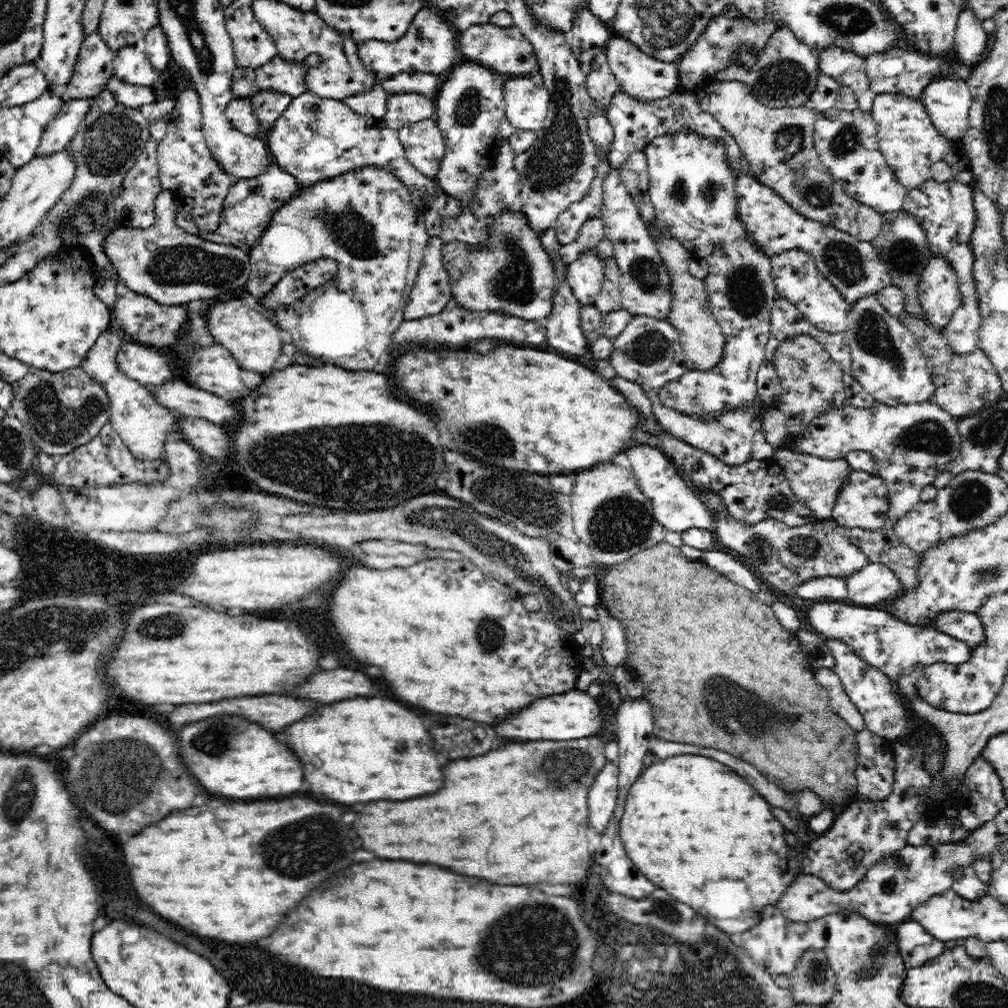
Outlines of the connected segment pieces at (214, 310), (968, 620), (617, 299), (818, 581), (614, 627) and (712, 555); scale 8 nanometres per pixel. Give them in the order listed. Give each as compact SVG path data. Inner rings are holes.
M163 190L155 200L156 220L152 226L135 229L116 225L114 232L106 238L104 247L114 263L115 272L118 272L119 282L136 294L143 294L168 306L187 304L191 300L203 300L204 309L209 310L205 315L207 329L216 343L227 348L242 368L259 372L261 375L272 372L276 360L282 353L283 338L280 336L281 328L270 317L270 310L258 304L258 298L247 289L246 284L251 271L249 253L234 245L216 244L182 230L175 221L179 205L180 200L177 196Z
M952 611L948 614L941 614L941 618L936 620L936 623L938 623L936 630L967 642L970 648L983 641L982 621L980 621L978 614Z
M614 256L607 257L602 261L604 265L603 287L593 305L605 314L622 309L622 295L619 291L622 274Z
M825 576L805 580L796 587L796 594L804 600L847 602L845 577Z
M600 603L594 605L598 613L597 624L602 625L603 639L601 642L603 659L613 667L623 664L628 652L628 640L624 634L623 626L618 619L610 616L608 609L604 609Z
M705 551L700 559L716 572L722 573L728 580L747 588L757 594L762 588L753 571L748 569L740 561L735 560L729 553L722 551Z

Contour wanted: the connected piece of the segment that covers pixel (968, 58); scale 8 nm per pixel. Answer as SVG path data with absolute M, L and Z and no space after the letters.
M962 9L956 25L954 49L964 65L974 68L989 51L991 34L984 30L982 21L975 18L972 9Z

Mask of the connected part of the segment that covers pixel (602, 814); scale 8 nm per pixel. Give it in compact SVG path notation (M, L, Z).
M607 760L602 772L596 776L590 794L588 794L588 808L590 808L590 824L598 834L602 834L612 818L616 808L616 794L619 786L619 766L616 762Z

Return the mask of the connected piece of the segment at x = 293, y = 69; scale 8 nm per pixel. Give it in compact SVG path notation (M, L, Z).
M278 54L266 64L255 69L255 83L259 90L275 90L286 93L292 98L307 91L304 84L305 68L311 61L303 64L284 62Z

